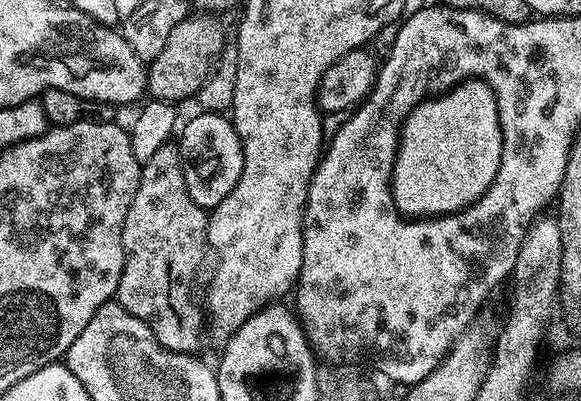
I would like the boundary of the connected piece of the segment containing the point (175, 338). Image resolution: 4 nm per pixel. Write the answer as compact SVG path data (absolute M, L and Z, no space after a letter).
M169 142L158 146L157 152L141 167L134 202L130 202L130 210L126 210L126 222L122 226L124 265L114 300L130 314L146 314L146 310L130 309L146 300L148 262L160 262L162 256L162 262L168 262L166 298L176 318L142 318L142 322L146 322L160 344L172 352L192 354L200 344L200 312L192 301L191 286L196 269L204 260L204 252L206 256L209 251L208 218L209 213L198 206L198 202L190 198L190 190L186 190L179 143Z

